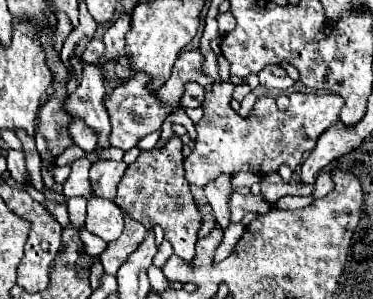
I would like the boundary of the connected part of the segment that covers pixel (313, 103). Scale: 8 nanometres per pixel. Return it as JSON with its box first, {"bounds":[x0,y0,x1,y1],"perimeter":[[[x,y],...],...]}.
{"bounds":[185,81,343,187],"perimeter":[[[217,81],[213,83],[213,89],[205,93],[205,101],[201,105],[205,115],[195,125],[195,147],[185,159],[185,177],[191,185],[205,187],[219,173],[233,175],[247,171],[255,175],[269,175],[275,173],[283,163],[295,169],[303,153],[317,145],[319,135],[339,121],[339,111],[343,107],[343,99],[333,93],[291,93],[291,105],[283,113],[277,109],[273,97],[261,97],[255,103],[253,113],[249,117],[241,117],[229,105],[234,88],[233,83]]]}

